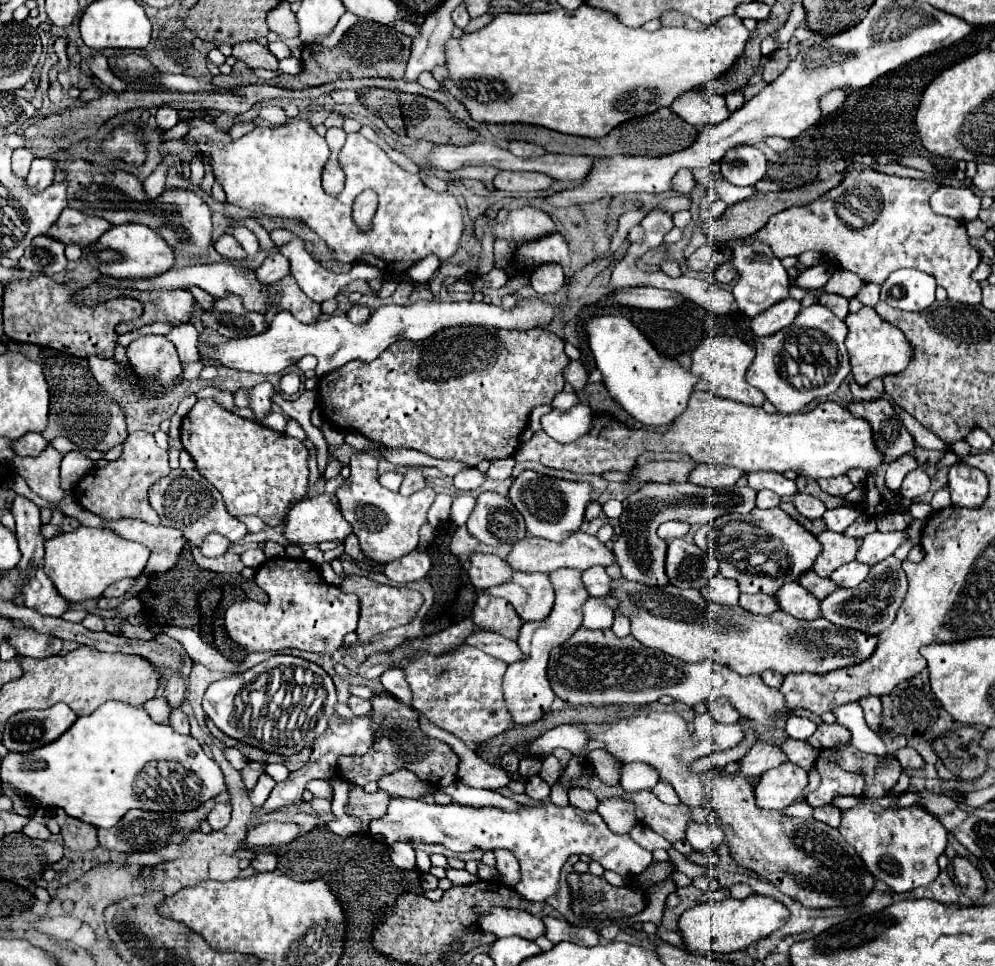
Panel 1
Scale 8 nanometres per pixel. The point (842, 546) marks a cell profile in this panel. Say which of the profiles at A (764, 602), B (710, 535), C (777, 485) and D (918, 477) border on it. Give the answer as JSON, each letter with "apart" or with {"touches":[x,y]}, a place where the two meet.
{"A":"apart","B":{"touches":[819,553]},"C":"apart","D":"apart"}

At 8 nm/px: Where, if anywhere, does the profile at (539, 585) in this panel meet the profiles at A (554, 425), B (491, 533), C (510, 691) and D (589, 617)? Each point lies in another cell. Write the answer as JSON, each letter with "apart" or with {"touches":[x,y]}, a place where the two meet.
{"A":"apart","B":"apart","C":{"touches":[553,603]},"D":"apart"}

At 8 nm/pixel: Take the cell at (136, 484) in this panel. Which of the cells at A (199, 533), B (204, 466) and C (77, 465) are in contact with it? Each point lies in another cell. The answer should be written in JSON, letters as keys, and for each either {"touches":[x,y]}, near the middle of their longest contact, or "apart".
{"A":{"touches":[148,496]},"B":"apart","C":{"touches":[82,478]}}

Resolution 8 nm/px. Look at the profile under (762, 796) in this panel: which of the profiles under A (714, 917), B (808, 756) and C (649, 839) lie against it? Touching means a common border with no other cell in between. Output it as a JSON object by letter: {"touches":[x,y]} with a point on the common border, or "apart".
{"A":"apart","B":{"touches":[798,764]},"C":"apart"}

